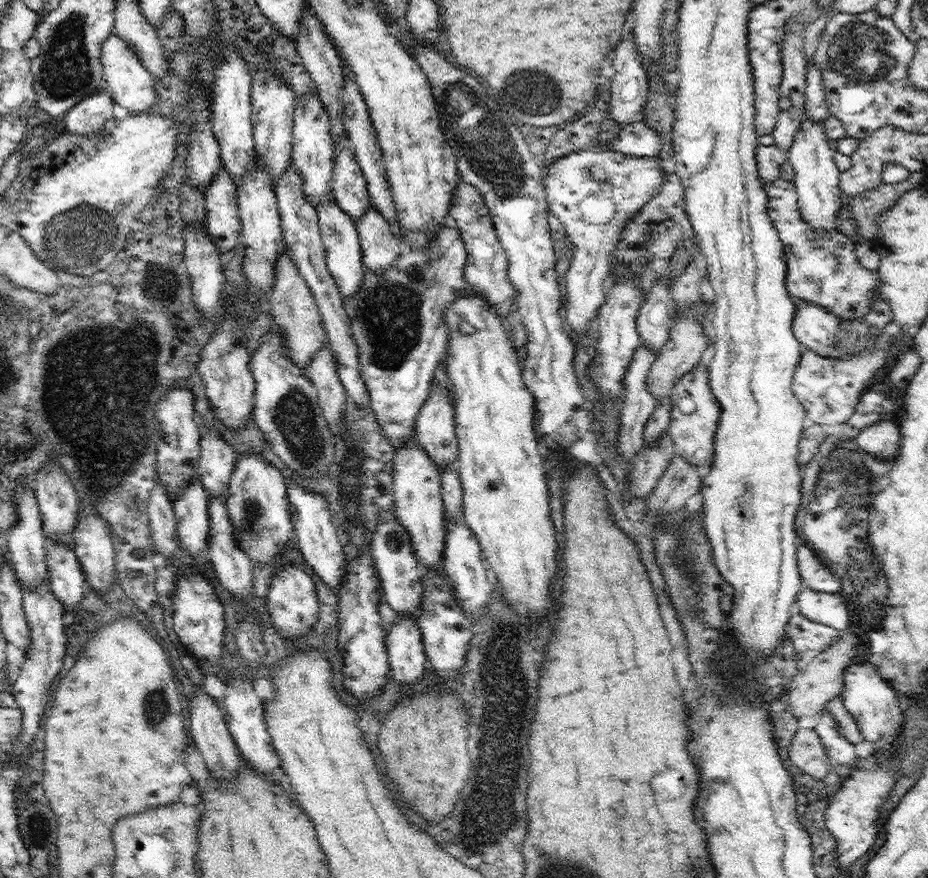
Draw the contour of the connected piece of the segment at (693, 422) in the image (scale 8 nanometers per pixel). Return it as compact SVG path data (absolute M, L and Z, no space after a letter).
M696 366L691 372L684 374L676 382L669 398L672 402L672 412L667 434L674 442L674 455L684 457L684 460L688 460L692 466L698 466L705 473L710 468L714 456L716 428L718 428L721 413L720 403L710 388L708 367Z

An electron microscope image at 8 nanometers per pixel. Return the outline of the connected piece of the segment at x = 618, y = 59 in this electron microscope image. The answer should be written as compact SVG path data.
M624 40L614 50L616 74L611 82L610 117L618 124L644 121L644 106L649 100L649 78L634 40Z

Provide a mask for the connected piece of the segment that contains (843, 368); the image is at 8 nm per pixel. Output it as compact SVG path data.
M883 342L883 347L880 344L866 354L855 355L849 359L821 356L812 351L801 355L792 380L792 390L794 396L800 400L802 408L806 410L808 423L820 424L829 430L834 429L837 424L846 422L854 414L870 379L874 378L879 369L886 367L888 357L892 357L894 353L894 348L885 343L887 342Z

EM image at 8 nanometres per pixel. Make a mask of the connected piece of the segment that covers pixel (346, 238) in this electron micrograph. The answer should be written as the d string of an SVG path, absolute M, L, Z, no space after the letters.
M333 197L328 202L316 206L318 215L318 230L326 249L326 264L332 278L336 281L343 301L354 297L362 280L364 280L363 254L360 237L357 231L357 221L348 216Z

